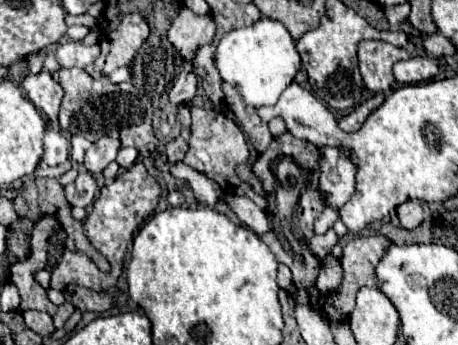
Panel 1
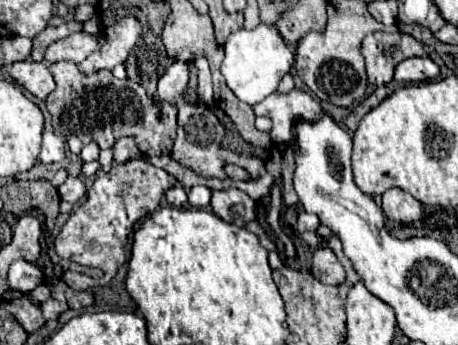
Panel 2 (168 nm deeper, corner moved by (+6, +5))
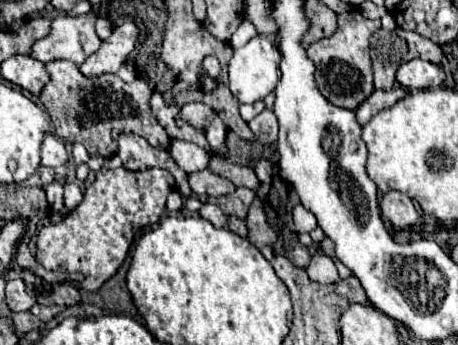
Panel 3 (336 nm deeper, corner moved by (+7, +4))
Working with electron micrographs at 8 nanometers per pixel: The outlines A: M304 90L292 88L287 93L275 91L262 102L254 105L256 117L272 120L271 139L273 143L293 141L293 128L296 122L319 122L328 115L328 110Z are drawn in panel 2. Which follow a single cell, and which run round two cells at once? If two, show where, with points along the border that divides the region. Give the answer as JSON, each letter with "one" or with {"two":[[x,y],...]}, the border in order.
{"A":"one"}

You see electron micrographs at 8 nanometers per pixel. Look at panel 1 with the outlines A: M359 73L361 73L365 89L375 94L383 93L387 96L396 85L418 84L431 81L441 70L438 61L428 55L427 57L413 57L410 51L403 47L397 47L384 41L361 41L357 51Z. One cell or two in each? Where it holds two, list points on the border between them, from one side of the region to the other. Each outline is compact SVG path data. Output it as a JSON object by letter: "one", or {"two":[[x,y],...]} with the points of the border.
{"A":{"two":[[411,58],[397,61],[392,66],[392,73],[396,84]]}}

